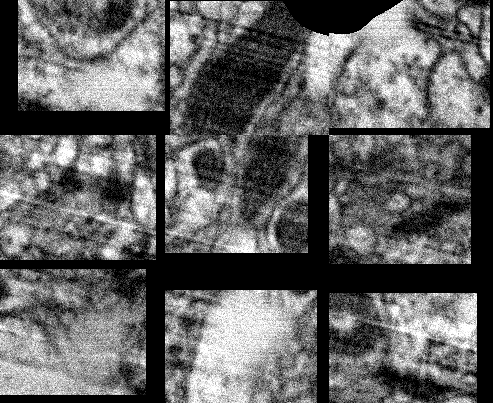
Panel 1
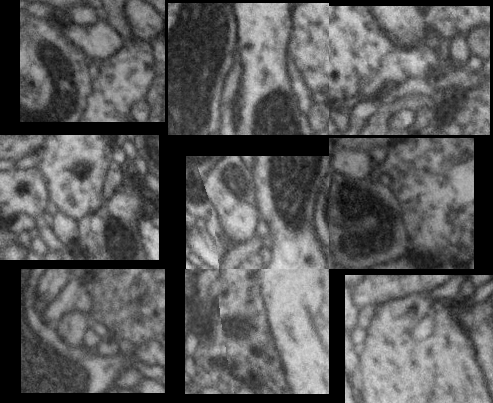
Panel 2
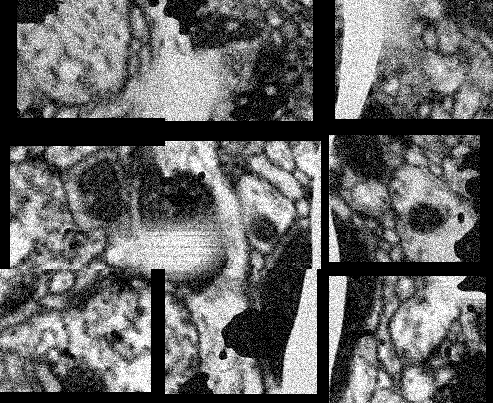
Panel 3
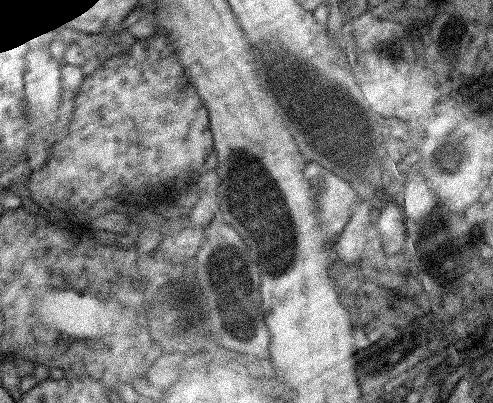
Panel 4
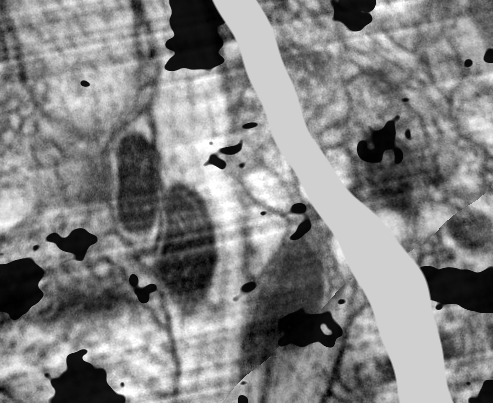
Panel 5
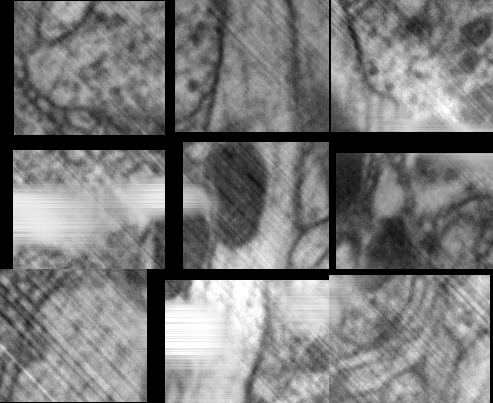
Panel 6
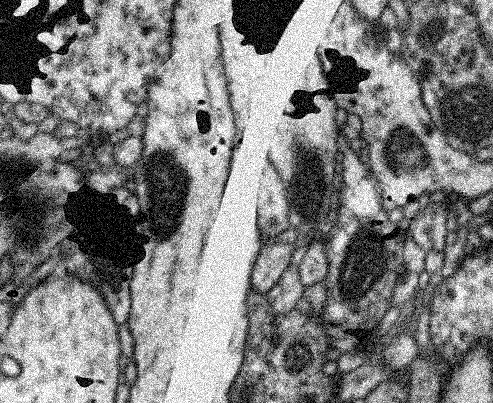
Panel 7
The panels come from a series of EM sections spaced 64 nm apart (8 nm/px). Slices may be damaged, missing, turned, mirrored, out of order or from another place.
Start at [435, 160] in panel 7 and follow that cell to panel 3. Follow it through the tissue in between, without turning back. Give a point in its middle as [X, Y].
[434, 220]

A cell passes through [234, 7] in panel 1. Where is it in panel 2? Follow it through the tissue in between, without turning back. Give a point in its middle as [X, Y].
[147, 23]

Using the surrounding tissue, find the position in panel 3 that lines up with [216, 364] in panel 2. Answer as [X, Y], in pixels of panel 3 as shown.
[243, 27]

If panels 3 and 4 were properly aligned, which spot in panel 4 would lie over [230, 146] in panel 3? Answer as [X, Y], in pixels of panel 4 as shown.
[332, 274]

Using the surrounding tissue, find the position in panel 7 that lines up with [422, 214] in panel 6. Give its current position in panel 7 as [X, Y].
[390, 209]

